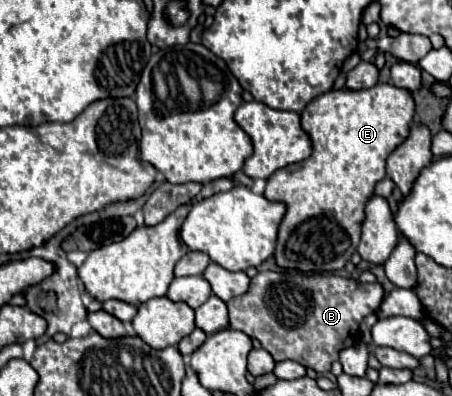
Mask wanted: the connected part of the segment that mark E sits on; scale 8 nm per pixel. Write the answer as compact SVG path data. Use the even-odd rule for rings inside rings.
M361 62L347 74L345 86L353 86L353 90L325 92L309 102L309 106L301 112L301 126L311 138L313 152L301 164L291 164L277 170L267 180L263 192L267 200L285 202L287 206L273 254L279 268L297 272L335 272L341 270L351 260L351 254L357 250L357 244L361 240L361 224L365 218L365 202L371 198L375 184L385 178L385 160L407 138L409 124L415 112L413 98L407 90L391 84L377 84L377 76L379 72L371 62Z

